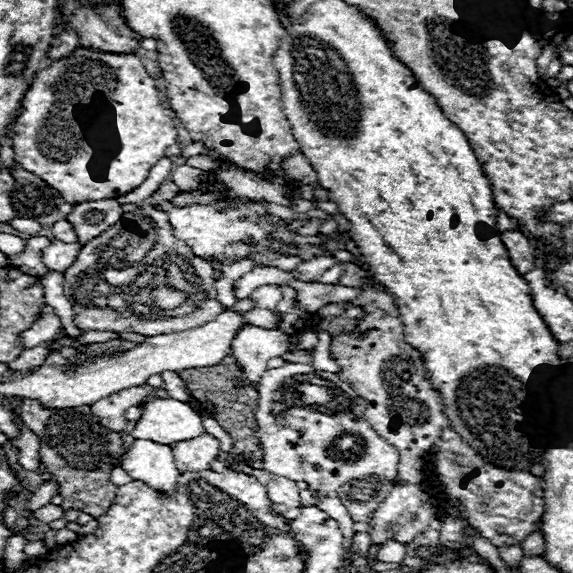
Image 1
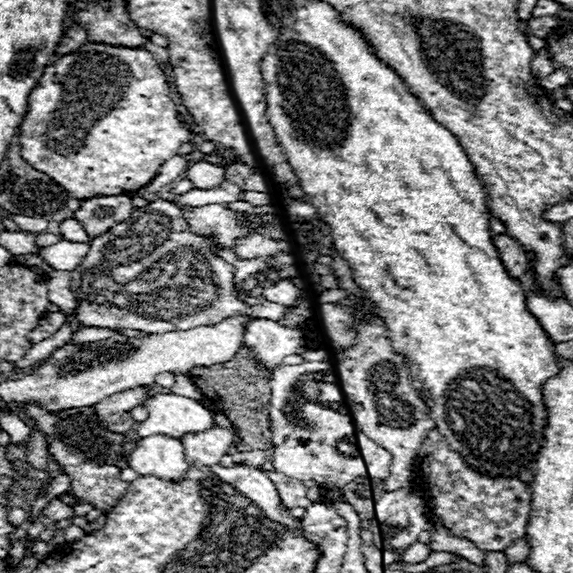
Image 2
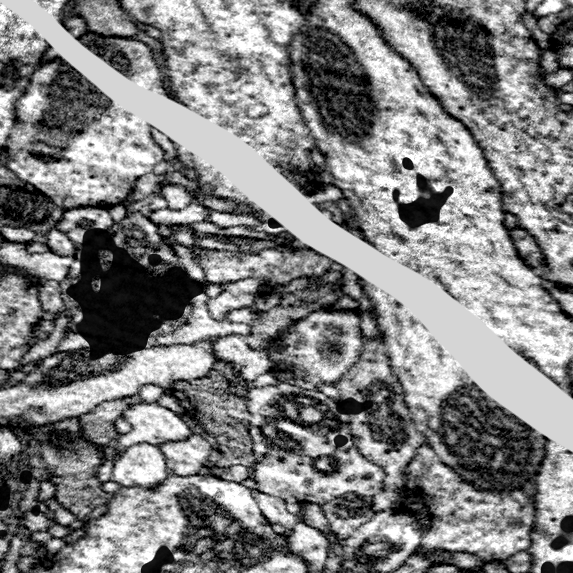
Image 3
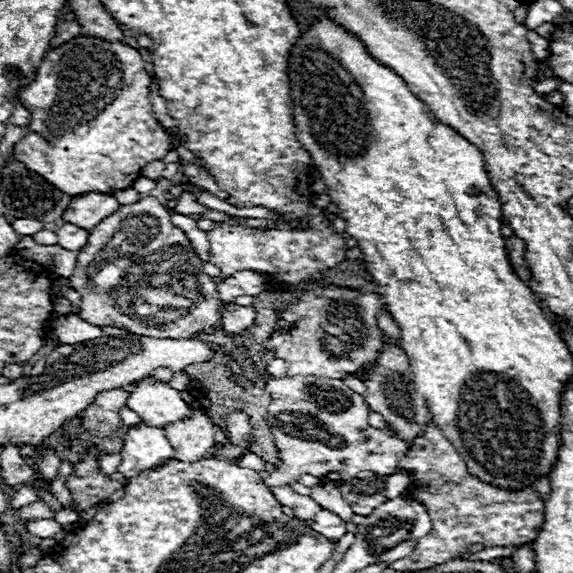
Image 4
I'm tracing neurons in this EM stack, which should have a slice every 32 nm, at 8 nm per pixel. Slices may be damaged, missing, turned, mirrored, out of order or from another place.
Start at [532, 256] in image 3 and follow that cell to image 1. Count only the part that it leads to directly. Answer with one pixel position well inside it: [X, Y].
[520, 248]

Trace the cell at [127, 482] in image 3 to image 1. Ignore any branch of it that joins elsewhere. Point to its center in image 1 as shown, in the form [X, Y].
[148, 462]

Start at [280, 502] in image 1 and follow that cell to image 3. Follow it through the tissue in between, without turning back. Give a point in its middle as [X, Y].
[275, 511]

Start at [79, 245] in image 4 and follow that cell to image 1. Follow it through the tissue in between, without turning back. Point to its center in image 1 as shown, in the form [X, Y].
[63, 231]

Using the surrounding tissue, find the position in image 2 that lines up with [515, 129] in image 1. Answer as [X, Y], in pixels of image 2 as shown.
[508, 131]

